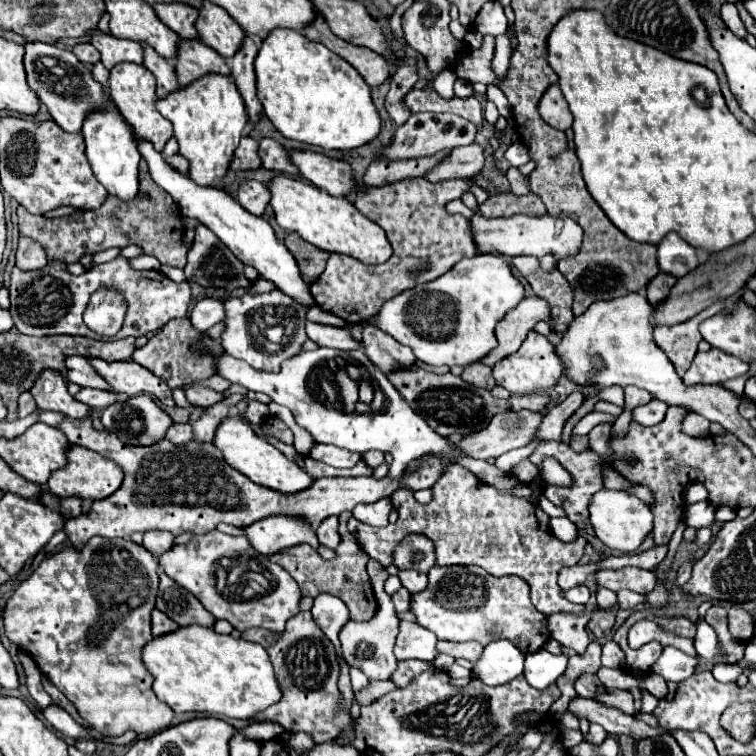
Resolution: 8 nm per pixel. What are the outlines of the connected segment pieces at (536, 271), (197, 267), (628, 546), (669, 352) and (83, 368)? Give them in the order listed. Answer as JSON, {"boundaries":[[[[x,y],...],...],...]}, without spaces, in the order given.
{"boundaries":[[[[526,255],[512,257],[512,265],[532,285],[534,293],[550,305],[552,321],[572,323],[572,319],[574,319],[574,315],[572,315],[574,291],[572,291],[572,285],[568,283],[568,279],[564,279],[564,275],[560,271],[544,273],[540,269],[538,259],[526,257]]],[[[204,225],[196,227],[194,243],[188,251],[188,263],[184,275],[188,281],[194,281],[202,287],[222,287],[230,293],[236,287],[248,287],[250,281],[244,277],[242,263],[224,247],[212,231]]],[[[600,489],[590,505],[590,523],[594,527],[596,537],[610,549],[616,549],[620,553],[634,553],[640,543],[644,541],[644,537],[650,533],[652,529],[652,513],[650,507],[640,501],[638,497],[626,493],[626,491],[608,491],[608,489]]],[[[744,289],[734,293],[728,301],[722,301],[722,303],[714,303],[710,305],[708,309],[704,309],[702,313],[694,315],[692,319],[688,319],[686,323],[680,323],[680,325],[674,325],[674,327],[656,327],[654,329],[654,343],[666,353],[666,357],[672,361],[672,365],[678,375],[684,375],[698,351],[698,343],[700,343],[700,323],[716,313],[724,309],[728,309],[732,305],[732,299],[736,297],[742,297]]],[[[70,355],[66,361],[68,367],[68,381],[78,383],[80,387],[96,387],[96,389],[108,389],[108,383],[94,371],[94,367],[78,355]]]]}

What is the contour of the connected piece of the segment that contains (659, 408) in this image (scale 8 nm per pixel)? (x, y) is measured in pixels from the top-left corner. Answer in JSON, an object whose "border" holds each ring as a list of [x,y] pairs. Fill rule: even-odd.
{"border":[[[652,399],[650,403],[640,405],[640,407],[636,407],[632,411],[632,421],[640,423],[640,425],[656,425],[656,423],[660,423],[664,419],[666,409],[668,409],[666,403]]]}

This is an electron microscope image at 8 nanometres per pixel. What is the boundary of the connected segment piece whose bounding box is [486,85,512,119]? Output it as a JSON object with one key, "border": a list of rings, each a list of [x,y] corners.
{"border":[[[488,85],[486,93],[488,99],[495,104],[501,116],[506,119],[512,116],[510,104],[504,93],[498,87],[494,85]]]}

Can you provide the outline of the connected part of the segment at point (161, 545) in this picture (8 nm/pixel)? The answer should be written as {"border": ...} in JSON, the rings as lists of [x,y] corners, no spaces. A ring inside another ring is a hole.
{"border":[[[146,531],[142,545],[144,545],[152,555],[160,557],[164,551],[168,551],[168,549],[174,545],[174,539],[176,539],[176,537],[174,537],[170,531]]]}

